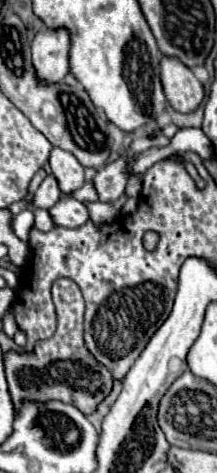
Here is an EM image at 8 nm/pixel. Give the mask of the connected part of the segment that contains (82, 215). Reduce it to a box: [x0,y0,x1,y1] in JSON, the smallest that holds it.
[49,196,89,228]

